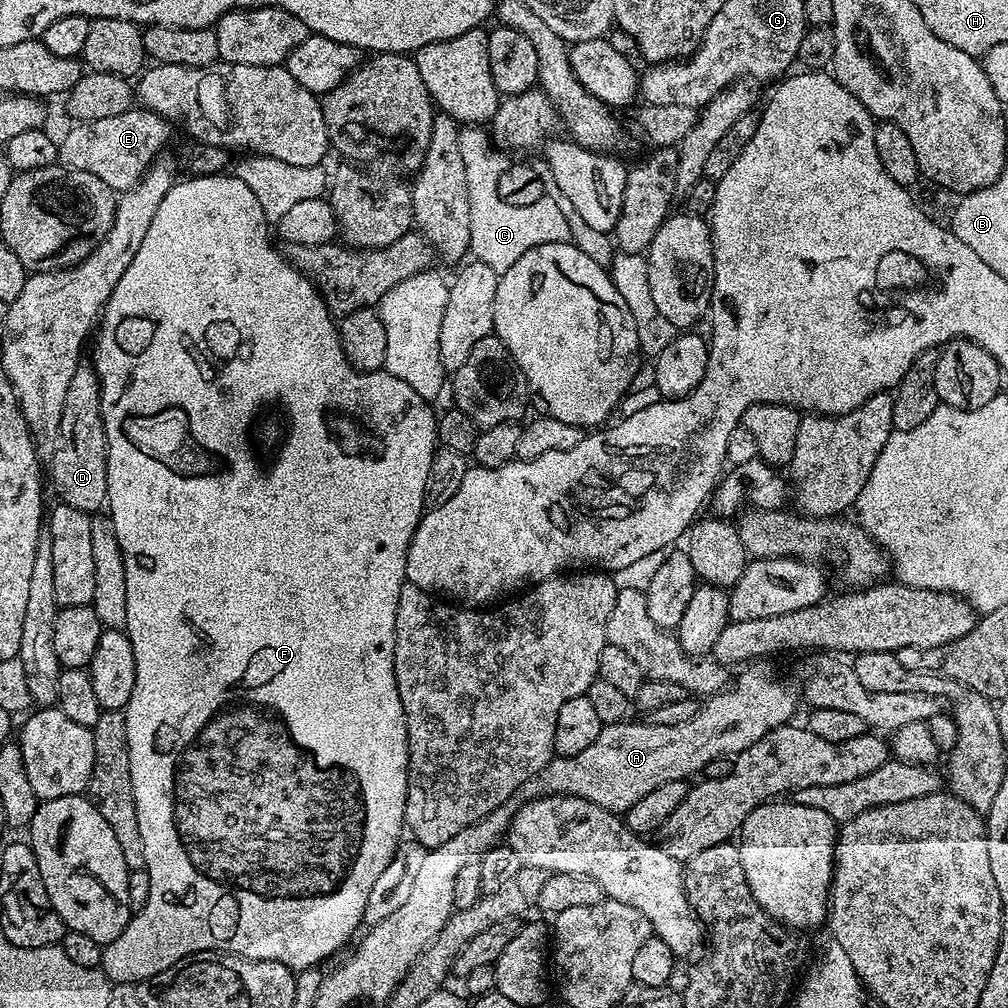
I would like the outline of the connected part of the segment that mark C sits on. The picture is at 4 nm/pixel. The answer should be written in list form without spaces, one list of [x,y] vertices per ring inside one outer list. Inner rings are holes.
[[[461,127],[460,138],[462,157],[466,166],[467,185],[470,192],[469,246],[474,250],[475,259],[486,262],[486,266],[491,268],[503,270],[514,266],[514,262],[518,262],[518,258],[522,258],[522,254],[526,254],[526,250],[530,250],[534,246],[542,246],[546,242],[565,242],[571,237],[568,236],[572,232],[571,226],[568,225],[569,213],[563,207],[560,209],[551,200],[551,195],[545,194],[542,198],[538,198],[538,202],[534,202],[534,206],[509,206],[507,202],[502,202],[502,198],[498,198],[498,178],[506,167],[506,160],[499,156],[499,154],[501,155],[499,151],[496,151],[497,153],[492,152],[494,141],[487,127]]]

